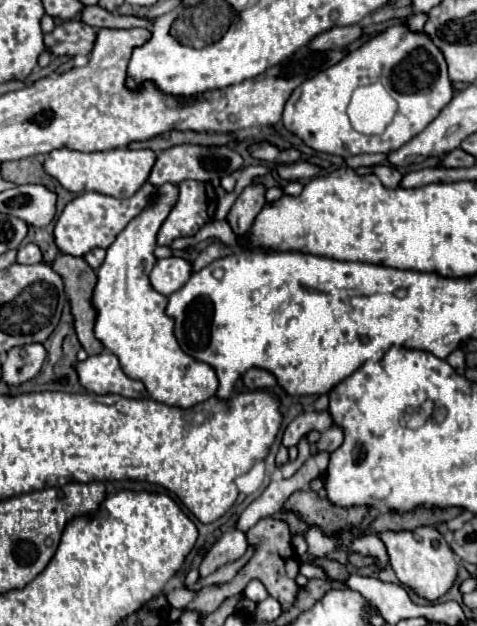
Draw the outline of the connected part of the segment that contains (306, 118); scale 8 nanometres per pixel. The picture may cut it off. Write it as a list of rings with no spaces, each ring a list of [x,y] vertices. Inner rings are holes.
[[[394,23],[378,37],[370,39],[360,49],[352,51],[342,63],[320,71],[314,79],[308,79],[294,89],[294,95],[288,99],[282,115],[284,127],[298,135],[314,151],[352,157],[360,153],[388,153],[402,143],[408,143],[446,103],[452,99],[452,83],[448,79],[446,61],[442,53],[426,39],[426,33],[412,33],[404,23]],[[382,81],[388,93],[398,103],[398,113],[394,121],[386,127],[382,135],[362,135],[358,133],[348,119],[348,103],[356,87]]]

